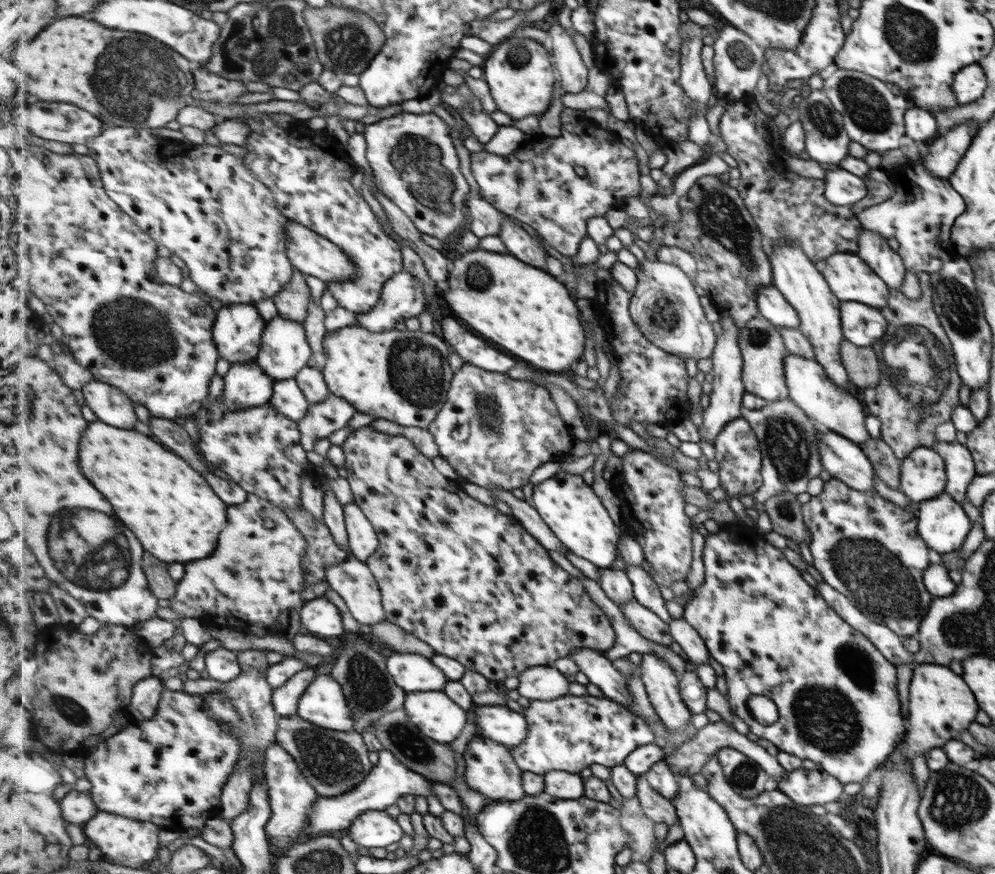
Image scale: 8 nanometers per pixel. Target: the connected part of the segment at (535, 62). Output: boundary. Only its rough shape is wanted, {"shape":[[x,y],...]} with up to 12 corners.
{"shape":[[514,35],[483,61],[497,108],[542,116],[557,70],[547,48]]}

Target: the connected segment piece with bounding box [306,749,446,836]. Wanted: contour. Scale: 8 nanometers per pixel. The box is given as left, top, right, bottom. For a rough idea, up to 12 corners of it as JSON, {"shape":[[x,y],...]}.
{"shape":[[383,749],[359,786],[317,799],[306,834],[348,829],[364,812],[387,810],[406,794],[446,811],[428,777]]}

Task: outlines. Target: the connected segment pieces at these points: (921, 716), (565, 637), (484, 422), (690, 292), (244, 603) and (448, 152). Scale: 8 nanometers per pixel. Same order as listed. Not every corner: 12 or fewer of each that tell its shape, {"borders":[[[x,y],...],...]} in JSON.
{"borders":[[[913,665],[909,764],[975,720],[971,689],[949,667]],[[405,436],[342,444],[387,621],[499,684],[617,644]],[[473,364],[427,429],[465,481],[523,488],[580,434],[547,388]],[[644,258],[630,312],[683,360],[715,336],[681,268]],[[257,493],[231,505],[213,556],[171,609],[280,634],[306,604],[308,540]],[[449,124],[367,125],[377,188],[447,241],[471,194]]]}

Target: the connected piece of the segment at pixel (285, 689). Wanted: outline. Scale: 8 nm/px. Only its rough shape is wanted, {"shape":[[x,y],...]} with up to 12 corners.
{"shape":[[305,667],[281,688],[273,704],[282,717],[298,714],[299,702],[317,678]]}

